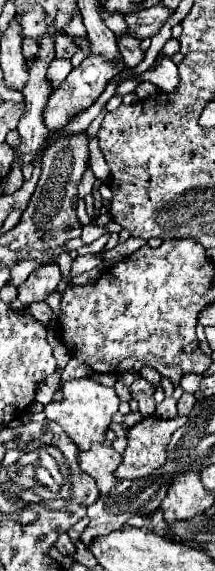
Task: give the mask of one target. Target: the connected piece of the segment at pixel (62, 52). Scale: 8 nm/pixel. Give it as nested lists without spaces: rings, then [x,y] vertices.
[[[60,31],[60,35],[52,35],[52,39],[56,39],[56,59],[72,59],[72,55],[80,51],[78,41],[88,37],[72,37],[66,31]]]

